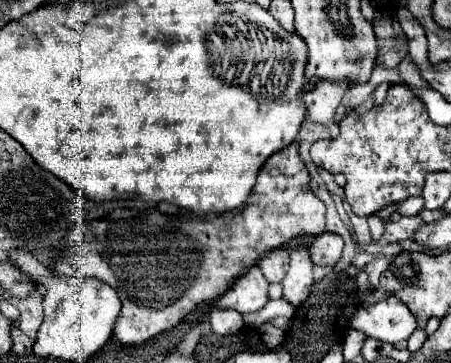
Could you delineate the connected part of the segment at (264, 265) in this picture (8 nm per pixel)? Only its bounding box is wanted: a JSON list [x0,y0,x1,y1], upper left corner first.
[258,249,288,283]

